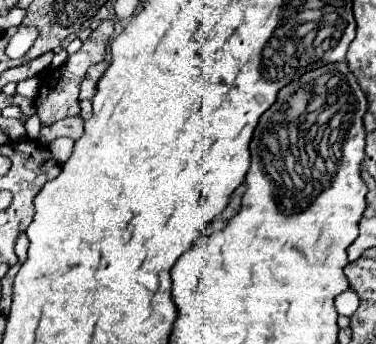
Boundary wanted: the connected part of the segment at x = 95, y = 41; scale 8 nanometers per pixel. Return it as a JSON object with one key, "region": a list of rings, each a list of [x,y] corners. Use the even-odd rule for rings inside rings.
{"region":[[[105,19],[91,35],[89,39],[83,43],[83,47],[69,55],[67,63],[57,67],[57,69],[49,69],[45,73],[41,73],[41,89],[39,89],[39,95],[35,99],[35,109],[37,109],[37,115],[41,117],[41,123],[43,125],[51,125],[55,121],[61,121],[65,117],[73,117],[73,115],[79,115],[79,85],[81,81],[85,79],[85,73],[91,65],[99,63],[105,59],[105,47],[109,43],[113,35],[113,21]]]}

